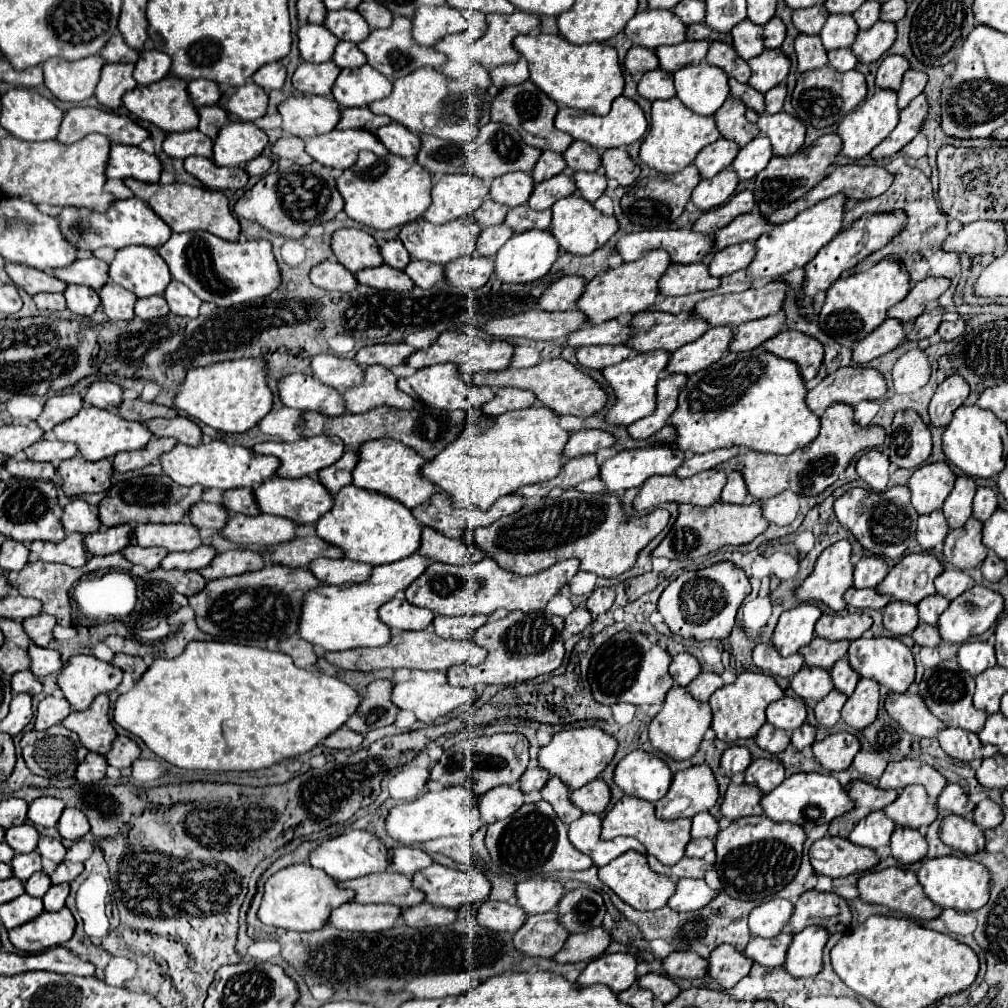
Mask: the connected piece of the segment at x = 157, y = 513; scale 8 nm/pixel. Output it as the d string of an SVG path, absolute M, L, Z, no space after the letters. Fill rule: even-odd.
M167 475L133 477L115 483L103 501L99 503L99 521L103 527L115 527L121 523L179 523L189 507L201 497L201 487L181 487Z

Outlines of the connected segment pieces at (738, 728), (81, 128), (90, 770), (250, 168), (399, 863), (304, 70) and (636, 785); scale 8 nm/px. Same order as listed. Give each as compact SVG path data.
M753 671L741 673L735 683L723 685L721 689L717 689L709 697L709 705L713 709L713 723L711 723L711 727L717 733L717 739L733 743L737 739L755 737L757 731L765 723L765 709L767 709L767 705L777 701L777 699L783 699L783 697L785 697L785 693L781 691L781 687L775 683L775 679L771 675L753 673Z
M73 107L63 117L57 141L71 145L89 133L101 133L109 137L111 143L125 145L139 145L149 137L147 129L125 115L115 115L95 107Z
M87 753L87 757L83 759L83 763L77 767L75 771L75 779L79 783L97 783L105 777L105 769L107 769L107 761L103 755L97 753Z
M259 155L257 159L251 159L251 161L243 163L241 167L243 167L249 175L265 175L265 173L271 169L271 165L273 165L271 157L267 157L267 155Z
M401 845L401 847L393 849L391 857L393 857L391 869L397 871L397 873L405 873L405 875L413 875L413 873L417 873L423 867L433 863L429 853L425 853L419 847L407 847L407 845Z
M301 63L293 75L293 85L301 93L313 93L313 95L329 95L331 87L337 79L341 69L333 63Z
M633 751L615 767L615 783L625 791L625 795L637 793L639 799L659 801L671 787L673 773L667 763L645 751Z

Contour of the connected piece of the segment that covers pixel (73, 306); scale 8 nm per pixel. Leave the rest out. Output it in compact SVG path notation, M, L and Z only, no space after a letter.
M69 285L65 291L65 299L67 299L67 307L83 317L89 317L97 311L97 307L101 305L99 293L87 285Z

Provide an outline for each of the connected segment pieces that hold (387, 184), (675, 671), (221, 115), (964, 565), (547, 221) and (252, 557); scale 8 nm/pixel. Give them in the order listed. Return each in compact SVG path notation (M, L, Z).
M361 151L359 159L355 165L351 165L349 169L345 169L339 177L337 177L337 189L345 201L345 213L359 221L365 227L371 229L393 229L393 227L401 227L405 223L417 221L419 217L423 217L423 213L427 211L427 207L431 205L431 175L429 171L425 171L419 163L409 163L403 157L391 155L387 153L385 157L377 157L371 151Z
M679 653L679 655L673 657L669 673L671 673L671 677L675 679L677 685L685 687L701 673L701 665L699 665L697 657L693 657L691 653Z
M211 105L211 107L201 107L199 109L199 131L201 133L205 133L207 137L211 137L211 139L215 139L217 137L217 133L219 133L219 129L225 125L225 121L227 121L227 113L225 113L225 109L221 109L219 105Z
M971 517L965 527L963 533L959 535L955 549L953 549L953 557L951 557L951 565L955 565L957 569L971 569L983 563L983 559L987 557L987 547L981 541L981 521L977 521L975 517Z
M519 205L509 209L505 223L515 231L523 233L529 229L547 229L551 225L551 209L547 211L533 211L529 205Z
M227 551L227 553L219 553L213 557L211 565L203 567L199 573L207 579L223 579L223 577L235 577L235 575L243 575L249 571L259 571L263 569L265 561L257 551Z

